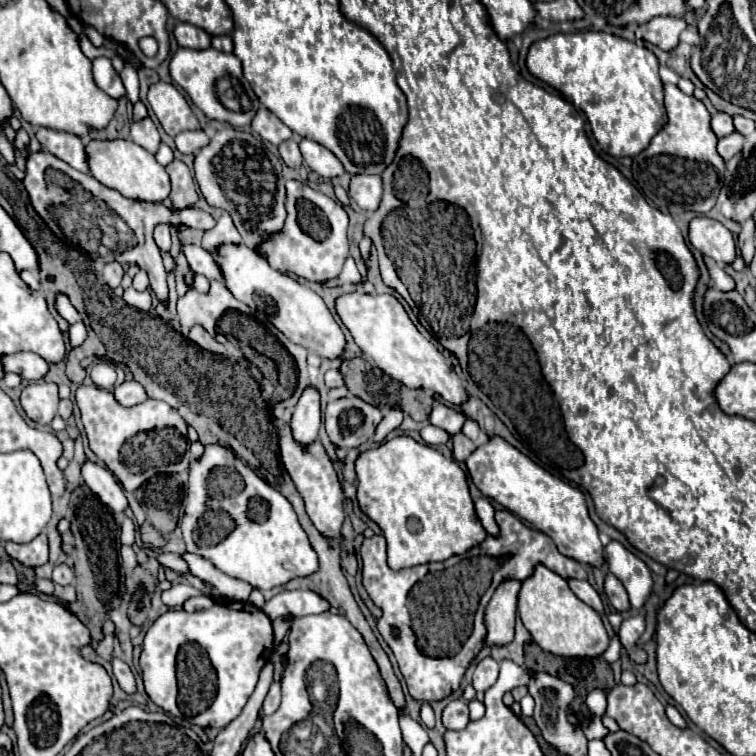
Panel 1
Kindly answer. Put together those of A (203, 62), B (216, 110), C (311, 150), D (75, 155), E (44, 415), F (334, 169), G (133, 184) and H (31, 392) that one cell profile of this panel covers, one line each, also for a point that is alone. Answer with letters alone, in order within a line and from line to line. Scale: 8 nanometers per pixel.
A B
C F
D
E H
G

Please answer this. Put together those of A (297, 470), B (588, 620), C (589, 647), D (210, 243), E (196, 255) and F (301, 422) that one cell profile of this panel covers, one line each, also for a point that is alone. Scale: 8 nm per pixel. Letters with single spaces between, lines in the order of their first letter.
A
B C
D
E
F

